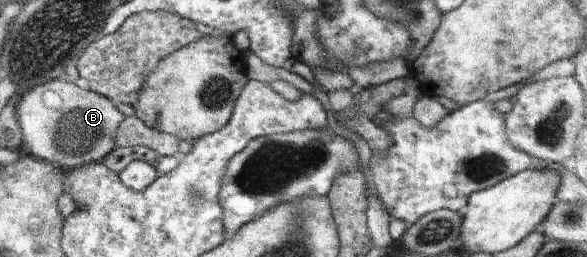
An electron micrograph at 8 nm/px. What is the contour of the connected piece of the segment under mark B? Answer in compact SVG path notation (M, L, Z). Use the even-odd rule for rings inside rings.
M52 80L48 84L39 84L31 89L22 91L20 102L17 104L16 112L18 124L22 132L21 149L28 152L28 155L36 157L46 162L54 162L58 166L80 166L80 164L98 163L102 160L112 148L112 136L116 130L116 124L120 122L120 114L114 108L104 95L98 96L97 92L88 92L88 90L80 90L76 84L68 84L68 82L58 82ZM58 134L62 134L66 142L58 142Z

